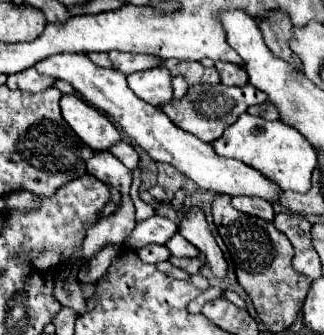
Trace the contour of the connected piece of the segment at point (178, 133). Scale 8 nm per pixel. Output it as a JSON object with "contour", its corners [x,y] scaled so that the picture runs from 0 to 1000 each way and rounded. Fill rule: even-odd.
{"contour":[[[191,155],[179,167],[148,167],[142,179],[123,179],[105,197],[123,221],[167,227],[179,239],[204,239],[210,251],[228,257],[228,269],[296,328],[321,334],[346,364],[358,364],[438,448],[463,460],[481,484],[512,484],[537,496],[549,513],[574,519],[593,531],[623,567],[660,567],[679,579],[710,579],[710,585],[796,585],[827,603],[858,603],[864,591],[864,561],[809,519],[796,519],[784,501],[716,478],[716,472],[685,472],[660,454],[660,442],[642,424],[611,418],[605,406],[556,388],[512,352],[488,322],[469,310],[432,299],[389,251],[389,227],[364,209],[327,209],[278,185],[272,167],[253,167],[253,155],[210,161]]]}

